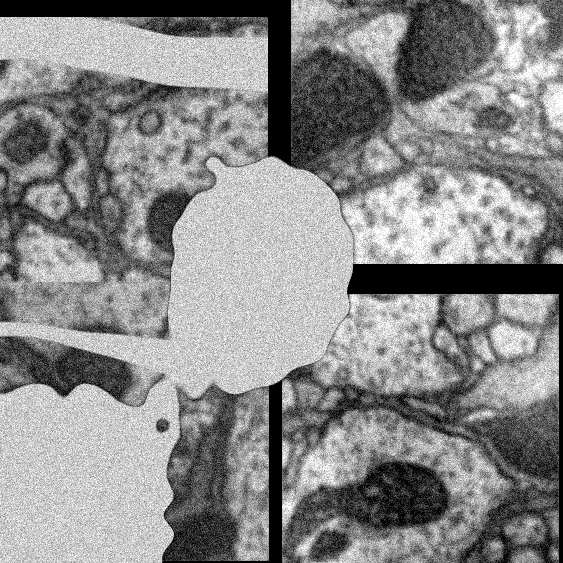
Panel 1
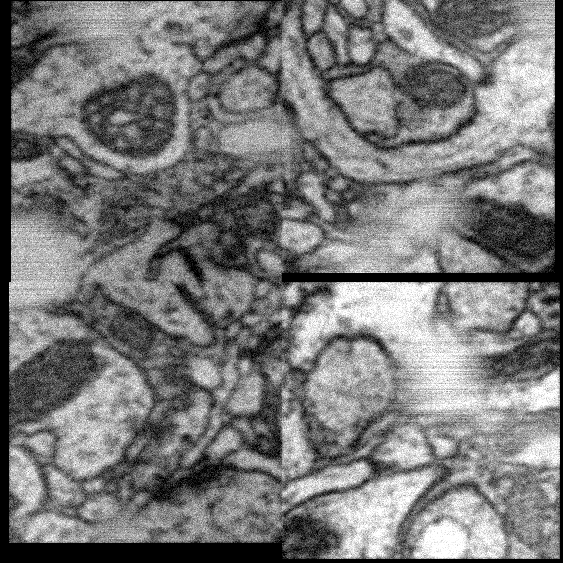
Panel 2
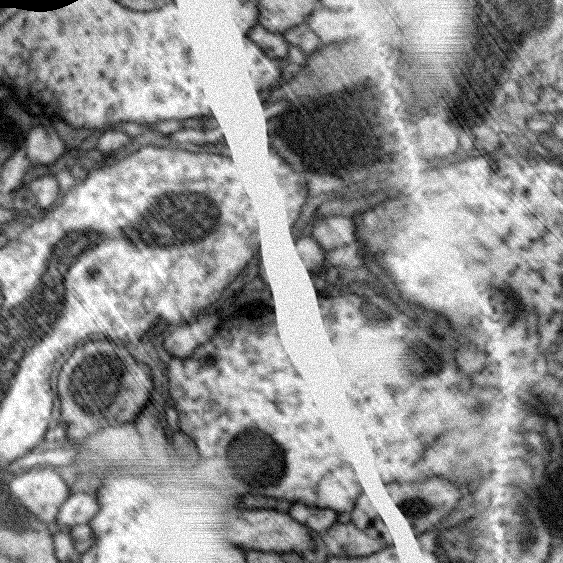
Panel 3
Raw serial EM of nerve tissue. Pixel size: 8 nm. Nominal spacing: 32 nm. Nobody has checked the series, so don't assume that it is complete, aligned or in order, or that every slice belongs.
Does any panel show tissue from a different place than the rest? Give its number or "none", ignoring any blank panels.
2

